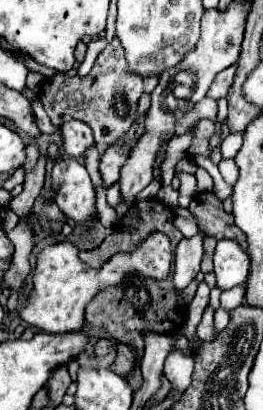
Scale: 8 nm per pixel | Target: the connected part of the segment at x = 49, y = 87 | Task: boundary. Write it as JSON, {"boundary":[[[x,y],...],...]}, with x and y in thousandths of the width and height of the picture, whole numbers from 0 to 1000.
{"boundary":[[[430,90],[384,124],[338,183],[255,188],[247,178],[209,178],[156,198],[141,227],[148,246],[163,251],[163,266],[179,271],[209,310],[270,290],[316,295],[346,310],[369,354],[437,349],[468,324],[490,320],[490,310],[513,295],[513,271],[536,232],[544,232],[544,188],[483,168],[483,144],[468,139],[468,110],[445,90]]]}

